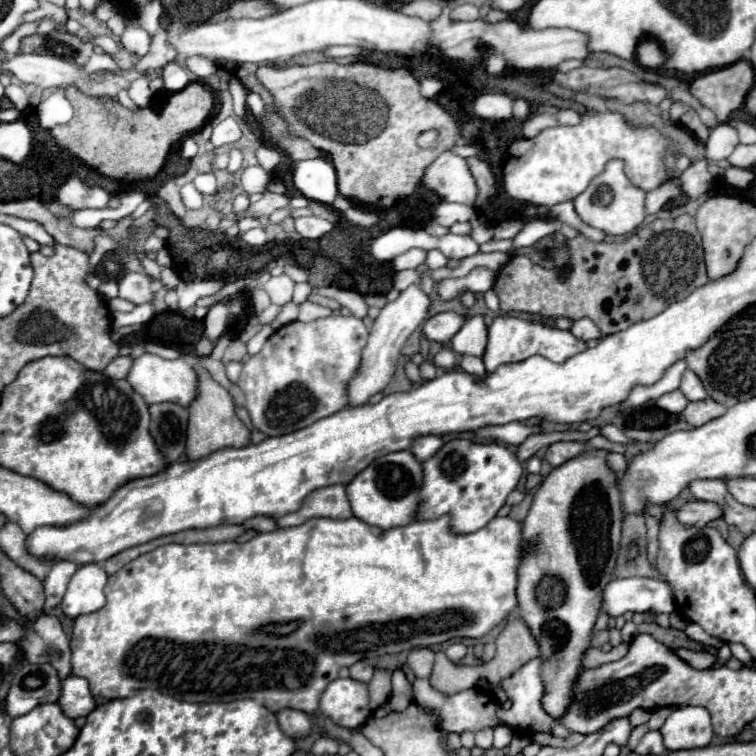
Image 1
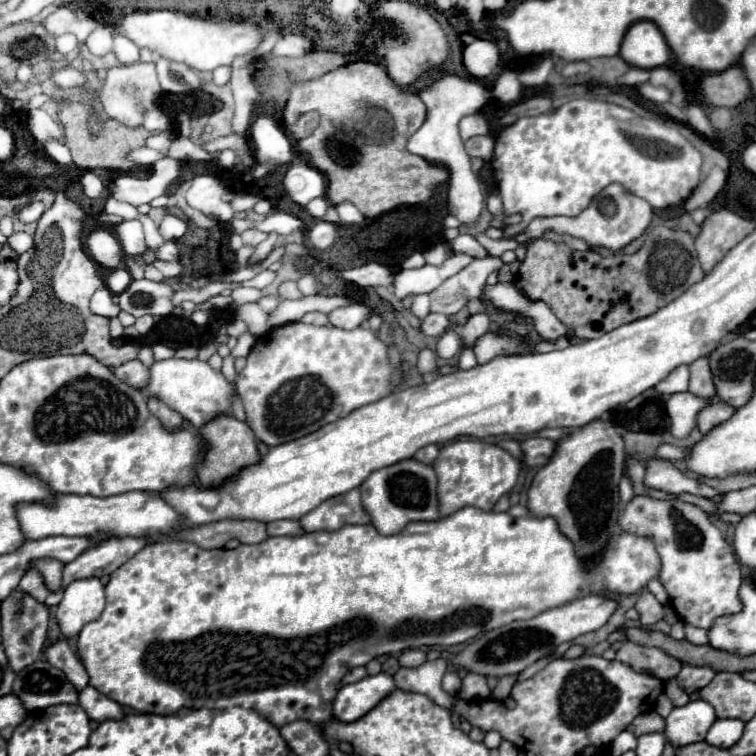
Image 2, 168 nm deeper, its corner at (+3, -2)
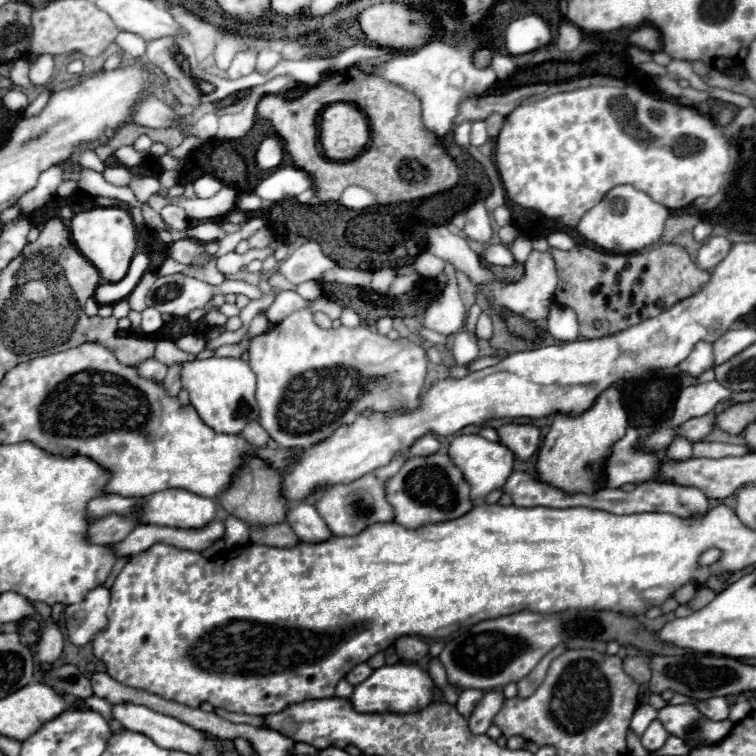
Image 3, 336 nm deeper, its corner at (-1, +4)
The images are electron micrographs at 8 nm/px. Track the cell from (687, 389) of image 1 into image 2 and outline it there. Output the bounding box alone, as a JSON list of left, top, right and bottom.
[689,358,715,398]

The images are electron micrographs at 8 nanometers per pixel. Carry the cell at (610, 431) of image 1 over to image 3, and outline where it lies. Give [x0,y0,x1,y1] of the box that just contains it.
[693,442,749,458]

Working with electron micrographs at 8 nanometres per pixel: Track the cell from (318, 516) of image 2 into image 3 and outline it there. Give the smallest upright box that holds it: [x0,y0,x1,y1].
[315,454,407,536]

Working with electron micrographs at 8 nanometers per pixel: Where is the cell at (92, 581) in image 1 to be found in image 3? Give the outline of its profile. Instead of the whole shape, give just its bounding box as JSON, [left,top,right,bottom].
[65,586,109,646]

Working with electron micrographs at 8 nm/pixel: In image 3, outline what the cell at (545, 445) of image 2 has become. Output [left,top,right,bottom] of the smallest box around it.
[497,424,541,460]

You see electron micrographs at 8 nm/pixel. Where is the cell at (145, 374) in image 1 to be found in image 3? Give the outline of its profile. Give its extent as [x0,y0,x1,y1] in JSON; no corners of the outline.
[183,358,259,434]

